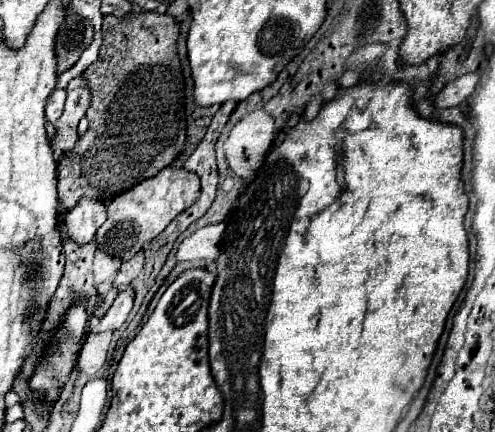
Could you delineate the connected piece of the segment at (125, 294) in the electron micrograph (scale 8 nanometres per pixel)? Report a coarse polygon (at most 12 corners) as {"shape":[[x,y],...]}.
{"shape":[[131,288],[121,290],[91,332],[121,328],[133,306]]}

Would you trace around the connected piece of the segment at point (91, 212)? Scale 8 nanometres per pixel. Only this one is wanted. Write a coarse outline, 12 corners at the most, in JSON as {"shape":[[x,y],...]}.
{"shape":[[89,196],[65,214],[61,230],[85,246],[105,222],[103,200]]}

